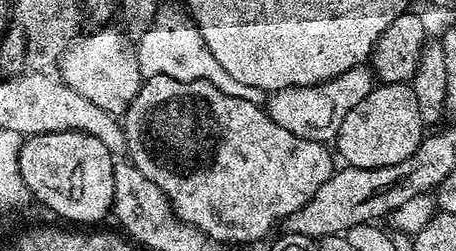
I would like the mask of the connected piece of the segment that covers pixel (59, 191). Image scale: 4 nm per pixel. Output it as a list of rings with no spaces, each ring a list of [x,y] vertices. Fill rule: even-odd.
[[[79,131],[31,135],[22,144],[20,173],[31,196],[47,203],[58,215],[75,219],[78,225],[98,225],[114,206],[116,157],[96,137]]]

